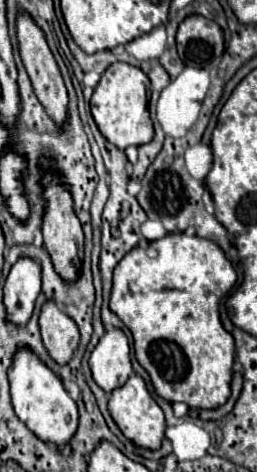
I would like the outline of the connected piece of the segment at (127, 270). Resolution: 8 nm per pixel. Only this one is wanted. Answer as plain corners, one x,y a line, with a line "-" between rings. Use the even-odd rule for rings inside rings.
168,233
166,237
152,241
150,247
156,251
156,257
150,257
148,249
134,247
134,251
126,253
122,263
114,269
110,309
118,313
132,331
136,359
148,371
152,385
162,399
186,403
190,409
218,409
232,393
232,365
236,359
234,337
220,321
220,299
236,285
238,275
224,251
214,241
198,235

